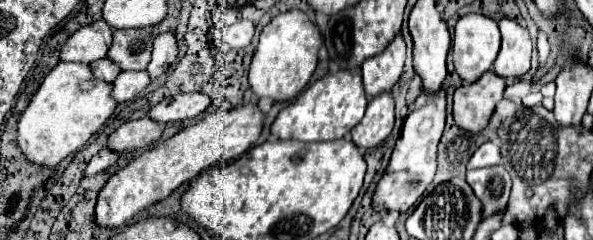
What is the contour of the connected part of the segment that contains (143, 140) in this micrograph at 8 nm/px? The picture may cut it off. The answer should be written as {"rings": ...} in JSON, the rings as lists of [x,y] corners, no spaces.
{"rings":[[[149,117],[127,121],[117,131],[109,135],[109,149],[123,153],[123,151],[135,151],[153,145],[161,137],[161,125]]]}

